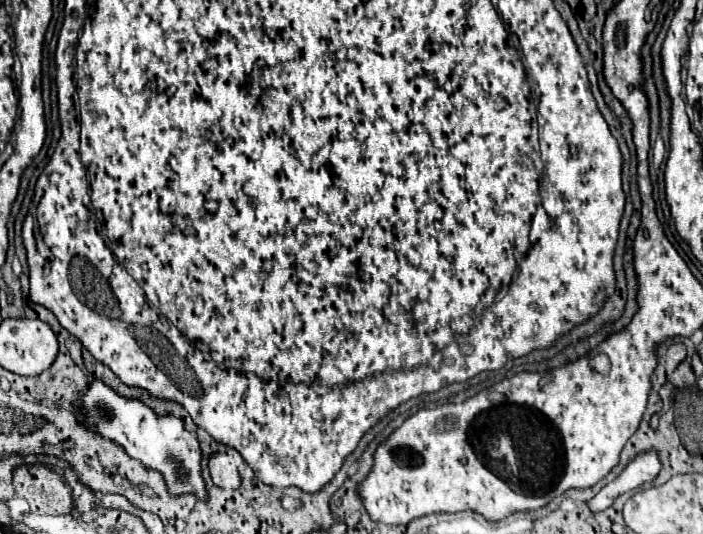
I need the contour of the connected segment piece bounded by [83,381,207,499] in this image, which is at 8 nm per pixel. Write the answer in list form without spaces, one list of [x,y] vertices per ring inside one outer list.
[[[93,381],[83,397],[83,417],[87,423],[93,423],[99,427],[99,433],[107,439],[113,439],[125,447],[129,457],[143,461],[145,467],[157,469],[165,475],[167,487],[171,493],[181,495],[181,493],[195,493],[197,497],[205,499],[205,483],[201,479],[199,471],[199,461],[201,461],[201,451],[199,451],[199,441],[195,433],[185,431],[183,421],[165,415],[159,417],[155,415],[147,405],[143,405],[137,399],[125,399],[119,397],[113,389],[109,389],[101,381]]]

